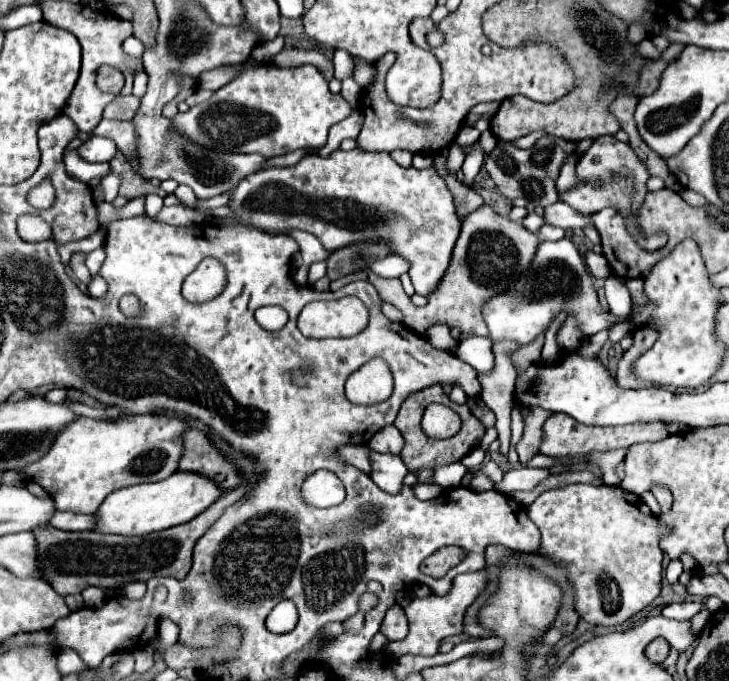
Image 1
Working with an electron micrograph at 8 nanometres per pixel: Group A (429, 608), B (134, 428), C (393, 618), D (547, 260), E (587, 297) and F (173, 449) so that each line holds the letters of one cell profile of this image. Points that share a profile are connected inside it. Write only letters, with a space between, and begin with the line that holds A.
A
B F
C
D E

